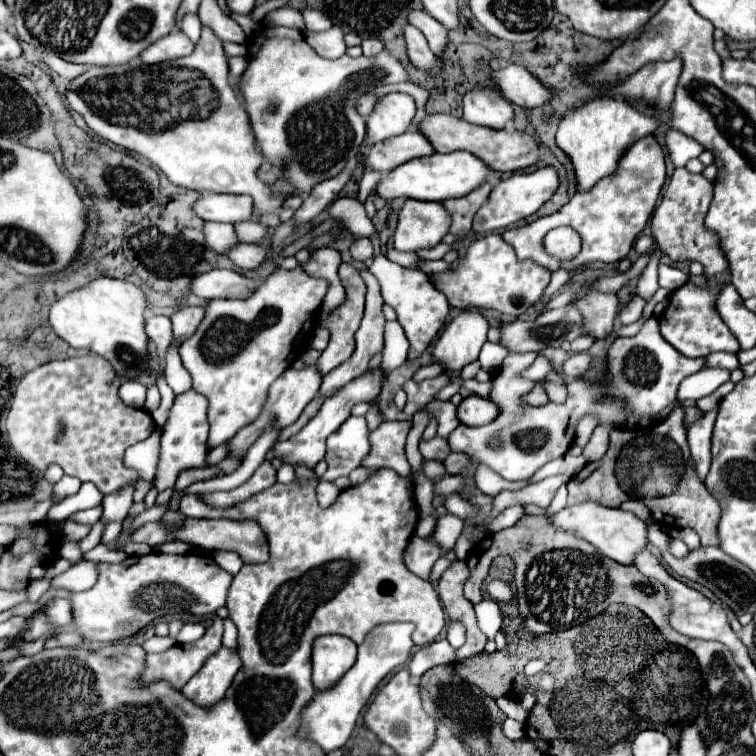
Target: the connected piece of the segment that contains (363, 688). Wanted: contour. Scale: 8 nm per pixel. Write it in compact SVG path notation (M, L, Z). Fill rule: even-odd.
M381 623L373 627L373 631L369 631L365 641L359 645L357 663L347 671L347 675L343 675L343 679L329 691L315 693L313 701L303 709L303 729L299 733L303 733L303 737L313 737L313 741L325 753L343 747L353 733L357 715L381 683L381 679L407 661L413 649L413 629L413 623Z

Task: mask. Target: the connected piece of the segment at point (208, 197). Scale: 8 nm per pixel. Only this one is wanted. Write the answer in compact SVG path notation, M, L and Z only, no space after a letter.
M201 193L197 203L193 205L195 215L203 221L221 221L221 223L237 223L251 219L253 201L247 195L217 195L217 193Z

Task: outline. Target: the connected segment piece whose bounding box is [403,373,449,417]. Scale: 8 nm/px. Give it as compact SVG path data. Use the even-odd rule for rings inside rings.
M445 373L439 375L439 377L435 377L435 379L421 381L421 383L407 381L407 383L403 385L403 391L407 393L407 403L405 403L403 413L411 417L415 411L423 409L427 403L433 401L433 395L435 395L441 387L447 385L447 381L449 381L449 377L447 377Z

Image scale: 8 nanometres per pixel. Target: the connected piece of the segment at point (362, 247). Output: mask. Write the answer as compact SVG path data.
M355 239L351 245L351 255L355 261L367 261L373 257L373 245L369 239Z

